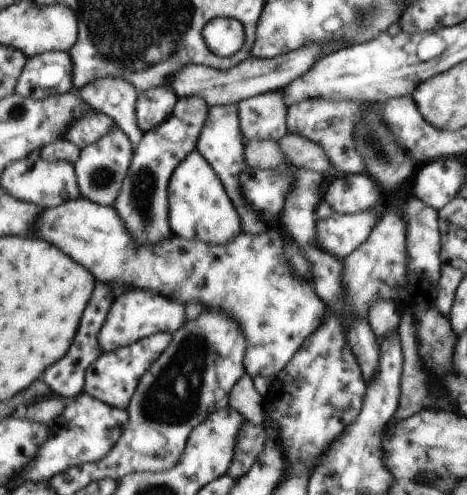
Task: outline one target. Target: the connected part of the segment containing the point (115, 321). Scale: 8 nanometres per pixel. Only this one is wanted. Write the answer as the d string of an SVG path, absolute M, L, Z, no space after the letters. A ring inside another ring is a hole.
M131 288L124 293L116 294L102 329L98 332L98 345L103 353L116 351L118 348L132 345L136 341L156 335L158 332L179 331L186 322L185 308L181 304L165 298L165 294Z

